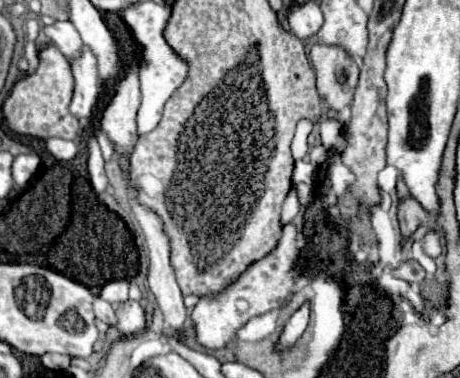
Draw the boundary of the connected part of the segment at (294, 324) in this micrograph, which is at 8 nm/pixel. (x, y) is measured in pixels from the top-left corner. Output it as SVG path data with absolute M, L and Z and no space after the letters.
M304 301L304 305L300 305L292 315L290 319L286 321L282 333L280 333L280 339L278 343L274 345L276 351L288 351L296 345L296 341L302 337L302 333L306 331L308 327L308 315L310 315L310 309L308 309L308 301Z

